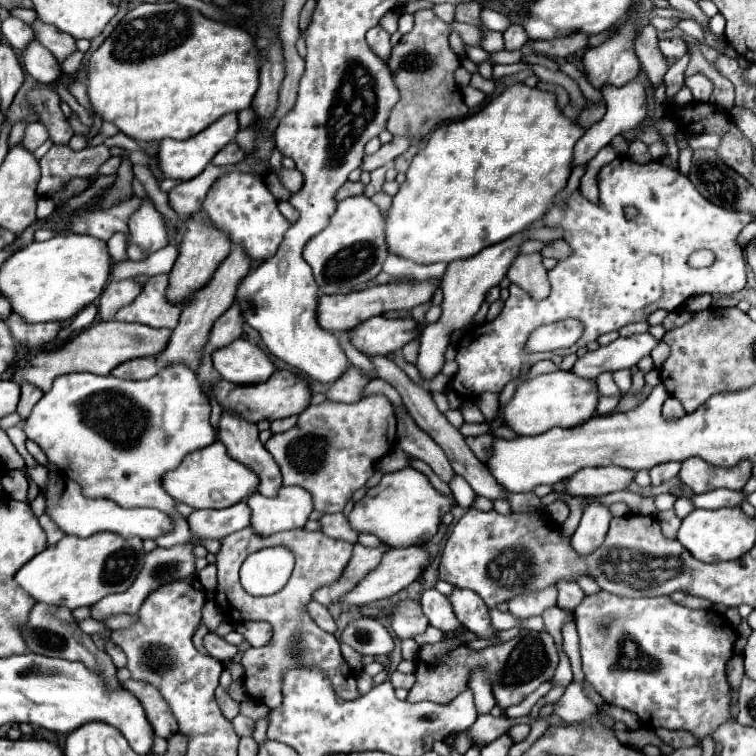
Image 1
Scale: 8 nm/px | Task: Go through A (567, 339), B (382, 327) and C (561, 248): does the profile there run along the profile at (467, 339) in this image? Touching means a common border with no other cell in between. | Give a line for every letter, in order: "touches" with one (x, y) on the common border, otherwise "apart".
A: touches (559, 348)
B: apart
C: touches (570, 247)

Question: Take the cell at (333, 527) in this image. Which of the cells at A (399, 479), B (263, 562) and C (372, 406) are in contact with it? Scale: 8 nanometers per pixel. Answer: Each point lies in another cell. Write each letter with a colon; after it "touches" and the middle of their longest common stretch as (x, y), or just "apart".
A: touches (351, 527)
B: apart
C: touches (332, 513)

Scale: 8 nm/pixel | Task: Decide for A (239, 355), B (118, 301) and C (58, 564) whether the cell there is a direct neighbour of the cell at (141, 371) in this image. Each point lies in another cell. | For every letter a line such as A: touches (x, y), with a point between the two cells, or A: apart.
A: apart
B: apart
C: apart

